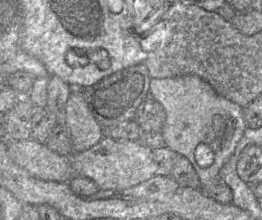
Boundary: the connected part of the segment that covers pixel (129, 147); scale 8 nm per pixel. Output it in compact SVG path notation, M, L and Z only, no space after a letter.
M105 136L89 150L75 152L71 158L75 175L93 180L100 190L122 191L149 180L156 173L153 151L140 141Z

